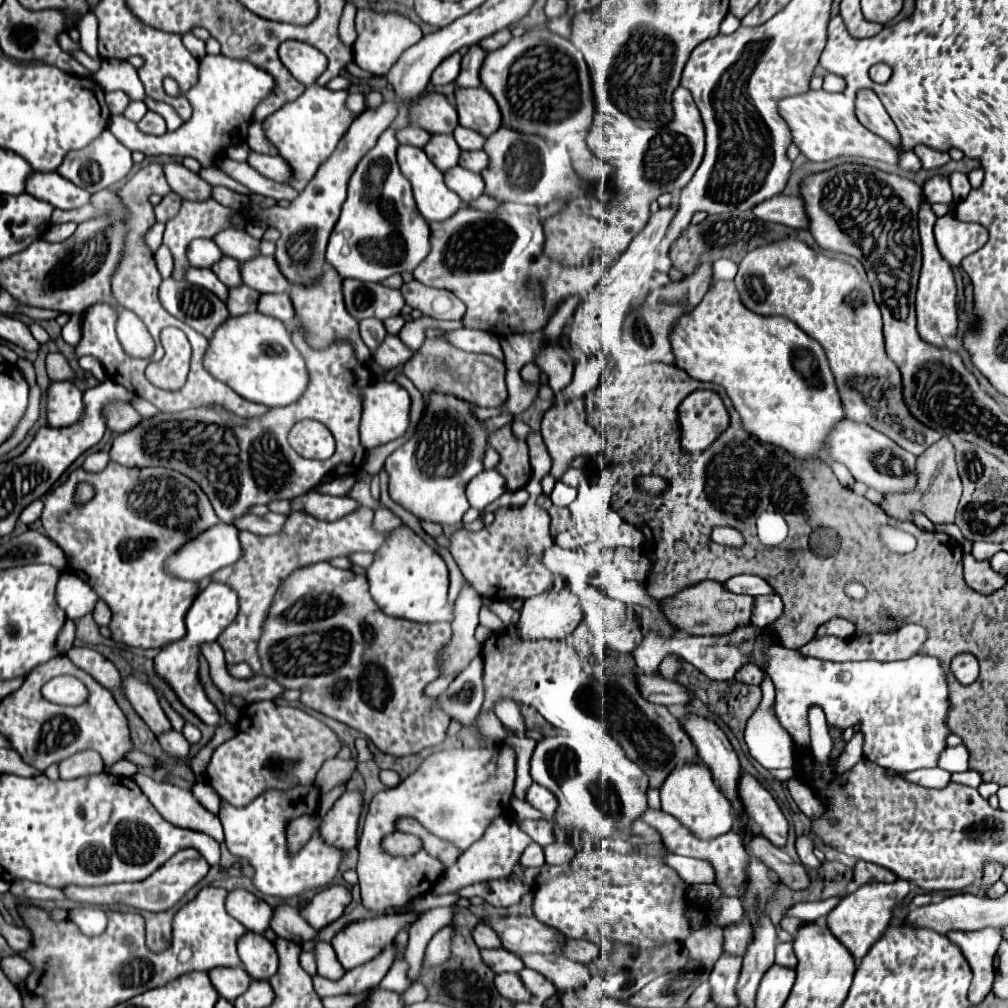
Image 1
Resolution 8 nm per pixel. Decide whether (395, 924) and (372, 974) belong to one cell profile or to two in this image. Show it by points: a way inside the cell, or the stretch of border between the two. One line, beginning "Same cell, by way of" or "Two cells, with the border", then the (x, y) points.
Two cells, with the border (347, 971), (356, 969), (361, 965), (367, 965), (368, 962), (372, 961), (372, 958), (379, 957), (387, 945), (395, 941)

